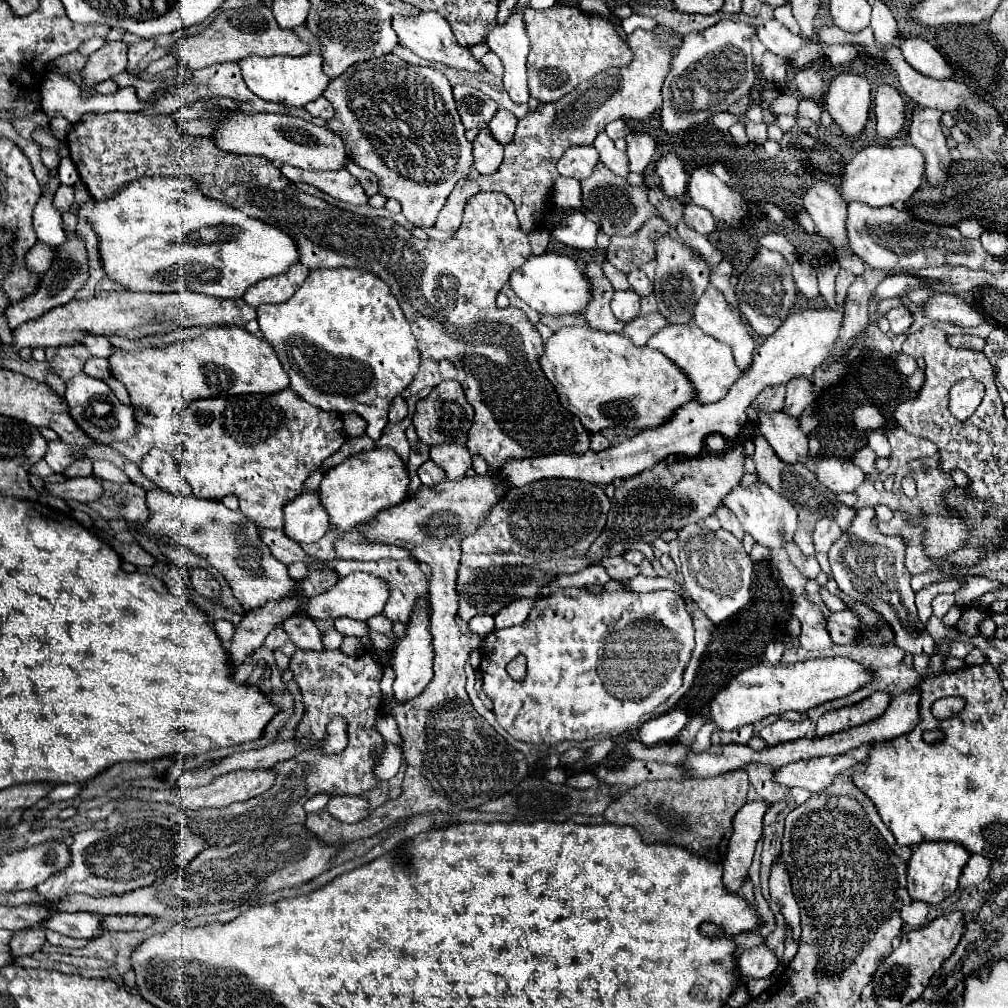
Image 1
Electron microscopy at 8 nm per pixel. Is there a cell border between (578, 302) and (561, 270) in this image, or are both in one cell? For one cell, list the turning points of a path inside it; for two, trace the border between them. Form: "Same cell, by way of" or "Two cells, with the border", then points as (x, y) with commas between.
Same cell, by way of (580, 295)

